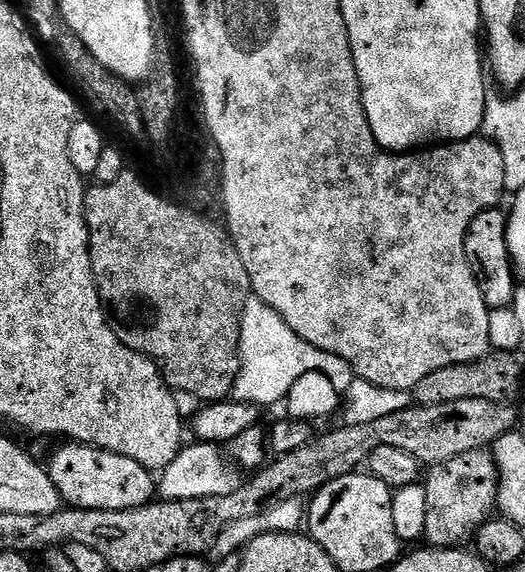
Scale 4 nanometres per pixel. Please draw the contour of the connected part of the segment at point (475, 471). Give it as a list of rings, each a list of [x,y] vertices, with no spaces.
[[[487,450],[462,454],[426,471],[425,524],[426,545],[440,550],[453,550],[470,543],[475,533],[496,513],[495,497],[499,491],[499,473]]]

